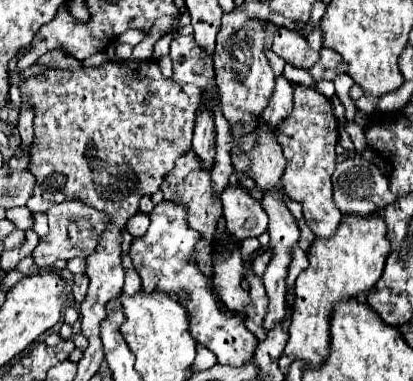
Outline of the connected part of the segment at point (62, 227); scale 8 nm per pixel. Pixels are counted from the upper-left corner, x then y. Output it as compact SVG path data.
M68 200L68 202L56 204L46 212L46 216L50 222L50 232L46 237L40 238L32 252L32 258L40 268L50 268L54 260L70 260L74 256L86 258L88 254L94 252L94 248L98 244L98 236L102 234L104 226L110 222L110 218L104 212L96 212L94 208L90 208L78 200Z

